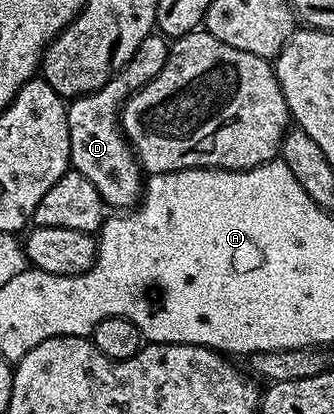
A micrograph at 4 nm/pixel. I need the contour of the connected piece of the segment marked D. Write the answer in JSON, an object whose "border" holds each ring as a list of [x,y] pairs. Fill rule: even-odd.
{"border":[[[160,35],[142,39],[138,51],[134,51],[132,58],[107,83],[98,87],[98,91],[71,98],[67,102],[71,168],[77,173],[86,175],[86,179],[90,179],[90,183],[94,183],[94,188],[104,200],[105,206],[112,208],[113,205],[113,210],[116,211],[127,211],[133,208],[139,202],[146,184],[146,177],[141,170],[140,162],[136,160],[136,155],[133,153],[131,145],[128,144],[128,138],[120,128],[120,110],[124,108],[124,102],[128,98],[133,97],[146,82],[152,81],[154,75],[158,75],[158,71],[162,71],[162,67],[166,63],[168,47],[169,42]]]}

